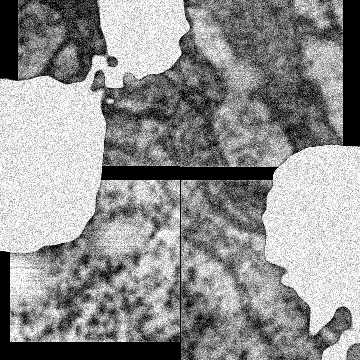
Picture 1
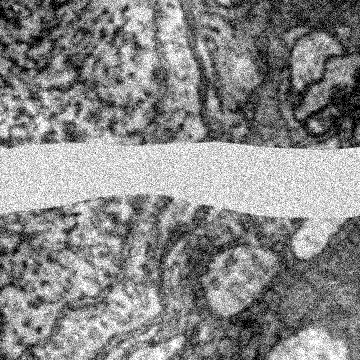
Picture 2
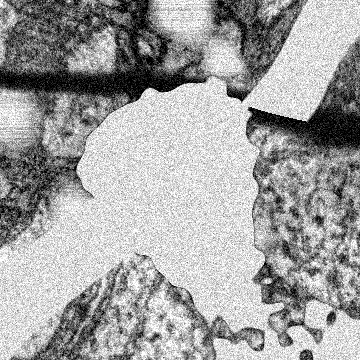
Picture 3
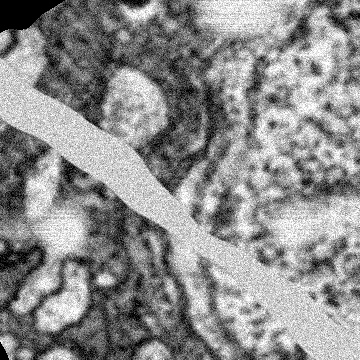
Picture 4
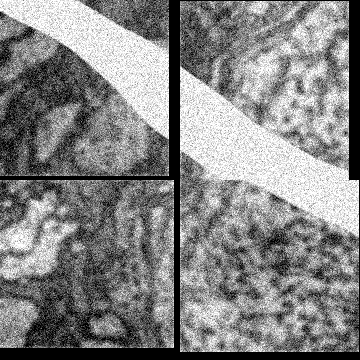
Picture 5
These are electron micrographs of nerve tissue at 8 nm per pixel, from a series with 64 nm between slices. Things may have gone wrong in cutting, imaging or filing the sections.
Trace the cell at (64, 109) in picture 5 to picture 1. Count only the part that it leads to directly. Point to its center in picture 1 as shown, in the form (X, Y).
(208, 36)

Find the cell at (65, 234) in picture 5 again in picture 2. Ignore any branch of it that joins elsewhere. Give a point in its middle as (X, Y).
(306, 63)

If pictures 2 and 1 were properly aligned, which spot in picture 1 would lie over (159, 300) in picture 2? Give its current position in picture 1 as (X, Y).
(255, 233)

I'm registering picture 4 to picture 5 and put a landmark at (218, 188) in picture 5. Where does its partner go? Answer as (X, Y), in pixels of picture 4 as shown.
(243, 126)

